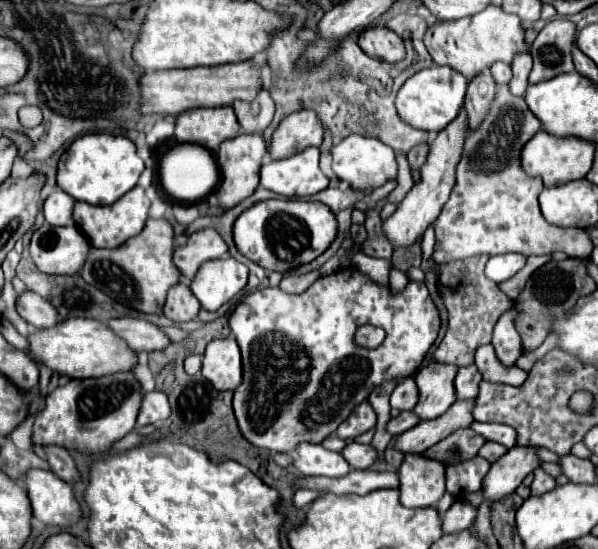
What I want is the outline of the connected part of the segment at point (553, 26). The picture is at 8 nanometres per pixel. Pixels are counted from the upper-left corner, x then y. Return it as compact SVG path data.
M555 18L541 28L531 46L533 70L529 76L529 84L551 80L553 76L575 70L571 60L575 32L575 24L567 18Z

